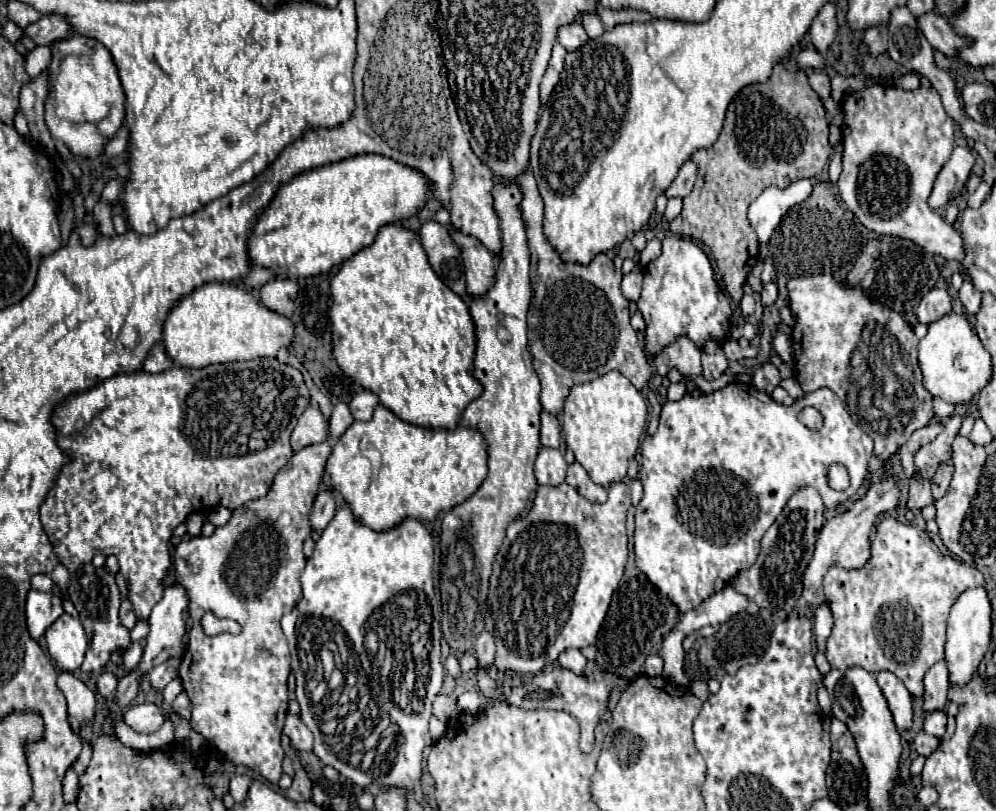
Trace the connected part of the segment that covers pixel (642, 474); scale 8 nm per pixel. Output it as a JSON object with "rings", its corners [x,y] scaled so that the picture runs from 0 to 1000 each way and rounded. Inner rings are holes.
{"rings":[[[732,472],[730,477],[722,480],[722,482],[716,482],[716,485],[710,485],[710,487],[702,487],[702,490],[696,490],[696,487],[688,487],[684,494],[680,497],[668,497],[666,499],[666,507],[664,507],[664,517],[662,517],[662,529],[658,536],[650,536],[644,546],[644,581],[642,581],[642,593],[646,596],[646,615],[642,618],[642,623],[638,625],[640,633],[638,633],[638,692],[640,692],[640,699],[644,702],[644,707],[650,709],[650,714],[660,721],[660,726],[664,726],[664,731],[668,731],[682,751],[684,756],[688,753],[694,753],[698,751],[708,736],[716,734],[718,729],[726,726],[728,719],[738,711],[740,707],[744,707],[746,702],[750,702],[752,697],[756,697],[756,692],[760,689],[762,684],[762,674],[764,674],[764,662],[768,660],[768,655],[778,645],[778,640],[782,637],[782,633],[786,630],[786,625],[790,623],[790,618],[794,615],[794,610],[802,603],[802,600],[808,600],[808,598],[814,598],[818,600],[824,613],[826,613],[826,620],[832,630],[836,630],[842,620],[850,618],[854,610],[858,610],[858,605],[864,600],[864,593],[868,591],[868,586],[872,583],[870,578],[870,571],[874,566],[874,559],[877,559],[877,541],[864,531],[864,527],[854,517],[854,512],[850,509],[848,499],[844,497],[844,492],[834,482],[834,480],[820,480],[816,485],[808,485],[798,499],[794,502],[786,502],[782,497],[778,497],[772,487],[756,480],[756,475],[752,472]],[[806,502],[818,502],[824,512],[826,512],[826,527],[822,531],[812,531],[808,524],[804,524],[800,519],[800,509],[806,504]],[[834,571],[846,571],[850,578],[852,578],[852,588],[854,588],[854,598],[852,603],[848,605],[838,605],[830,598],[830,588],[828,588],[828,581]]]}

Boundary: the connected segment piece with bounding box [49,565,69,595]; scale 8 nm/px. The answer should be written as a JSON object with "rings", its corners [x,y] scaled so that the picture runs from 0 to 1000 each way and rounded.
{"rings":[[[57,697],[57,699],[49,707],[49,711],[55,716],[55,721],[59,724],[59,729],[61,729],[63,734],[67,734],[67,714],[69,714],[67,702],[65,702],[63,697]]]}

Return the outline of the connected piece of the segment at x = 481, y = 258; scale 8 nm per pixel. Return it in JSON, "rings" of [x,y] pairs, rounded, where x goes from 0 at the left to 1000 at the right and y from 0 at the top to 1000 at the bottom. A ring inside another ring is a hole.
{"rings":[[[451,280],[451,290],[463,309],[471,364],[485,364],[495,349],[497,314],[477,292]]]}

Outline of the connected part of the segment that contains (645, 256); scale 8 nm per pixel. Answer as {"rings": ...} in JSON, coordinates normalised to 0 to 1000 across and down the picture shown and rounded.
{"rings":[[[658,292],[658,295],[654,295],[652,300],[650,300],[650,305],[644,309],[644,327],[650,327],[652,322],[656,322],[656,319],[660,319],[664,314],[664,297]]]}

